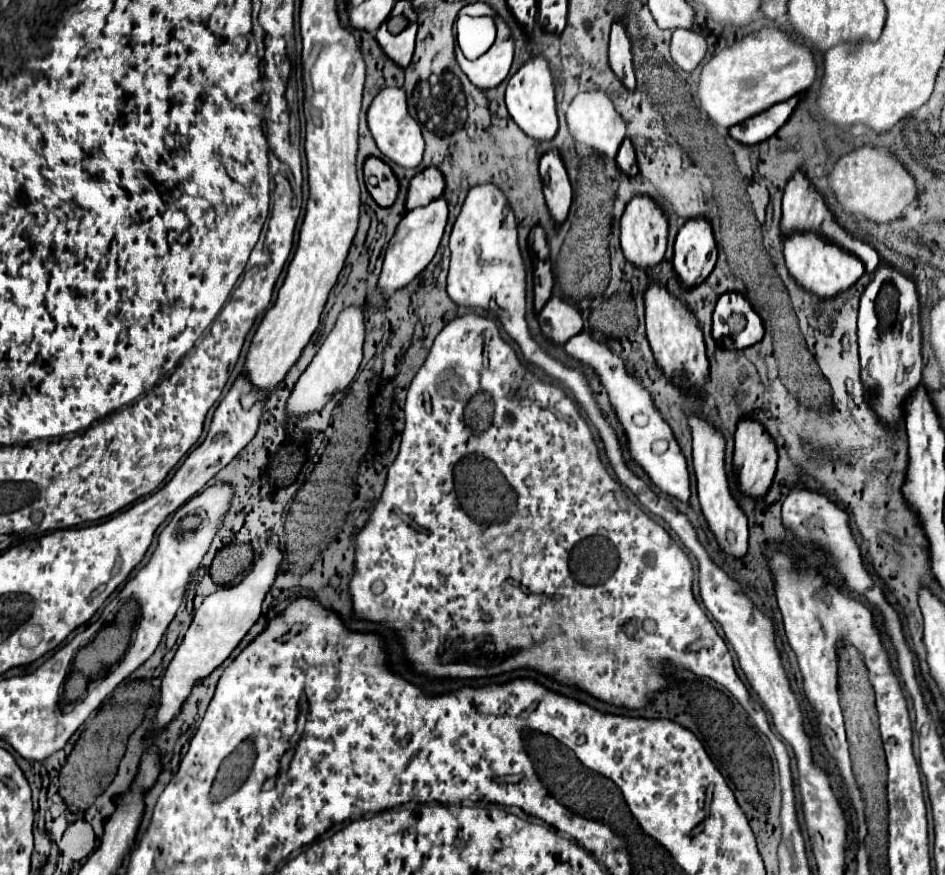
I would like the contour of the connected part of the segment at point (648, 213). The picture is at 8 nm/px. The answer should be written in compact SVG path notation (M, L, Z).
M635 195L627 203L625 213L621 217L621 249L623 249L625 257L641 269L657 265L665 255L667 235L669 235L667 213L649 195Z

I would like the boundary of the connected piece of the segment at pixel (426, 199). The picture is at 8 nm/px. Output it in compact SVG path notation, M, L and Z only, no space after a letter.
M427 167L425 173L419 173L411 179L407 193L407 211L431 203L435 197L441 197L445 191L445 179L439 169Z

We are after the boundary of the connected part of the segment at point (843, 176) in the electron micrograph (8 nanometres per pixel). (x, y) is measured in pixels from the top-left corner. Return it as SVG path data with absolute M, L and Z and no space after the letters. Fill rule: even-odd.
M863 145L843 155L829 173L829 185L837 193L837 199L845 211L865 215L875 223L887 223L897 219L903 209L917 199L915 179L887 147Z

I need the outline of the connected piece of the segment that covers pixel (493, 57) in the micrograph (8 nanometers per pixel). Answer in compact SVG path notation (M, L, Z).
M495 39L491 49L475 61L465 59L465 55L457 47L457 61L469 81L479 89L497 87L509 75L513 61L513 39Z

